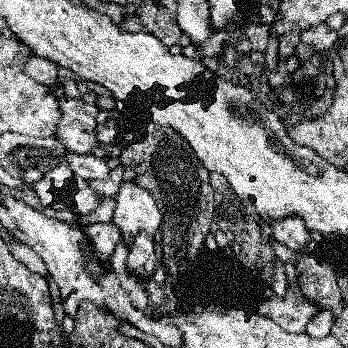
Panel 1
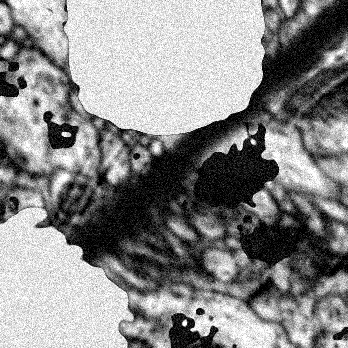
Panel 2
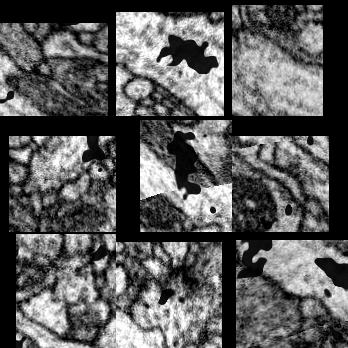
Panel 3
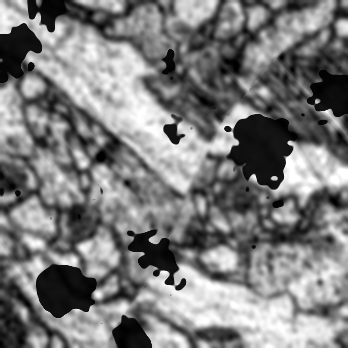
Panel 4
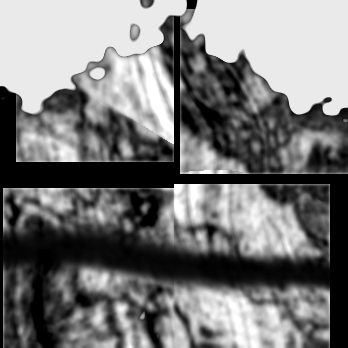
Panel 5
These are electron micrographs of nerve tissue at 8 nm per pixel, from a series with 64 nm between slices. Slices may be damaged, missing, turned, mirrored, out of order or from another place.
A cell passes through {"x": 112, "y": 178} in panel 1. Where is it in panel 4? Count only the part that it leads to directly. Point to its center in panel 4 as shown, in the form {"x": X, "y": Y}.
{"x": 76, "y": 226}

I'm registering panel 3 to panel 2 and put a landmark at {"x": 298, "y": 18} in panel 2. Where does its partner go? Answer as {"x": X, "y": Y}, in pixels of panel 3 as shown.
{"x": 52, "y": 144}

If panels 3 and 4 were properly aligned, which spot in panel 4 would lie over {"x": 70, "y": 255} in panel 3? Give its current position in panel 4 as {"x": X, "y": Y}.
{"x": 49, "y": 157}

